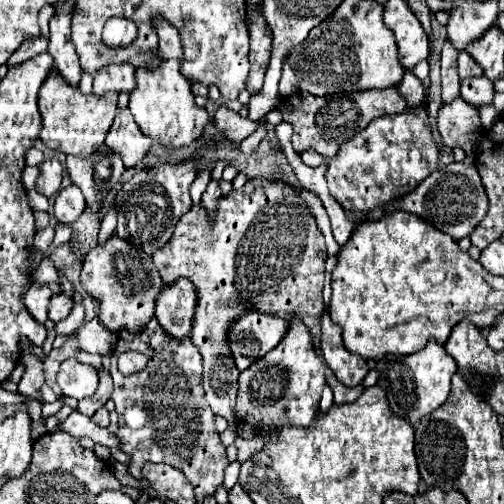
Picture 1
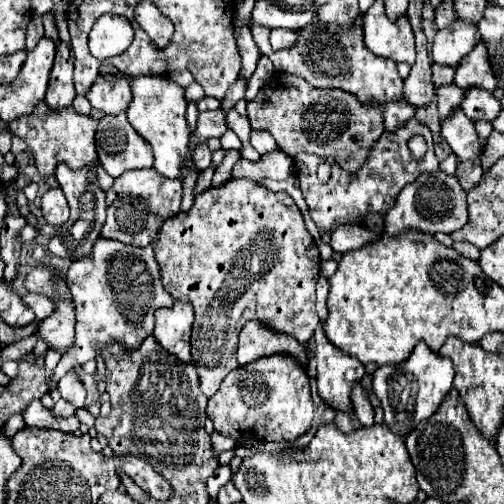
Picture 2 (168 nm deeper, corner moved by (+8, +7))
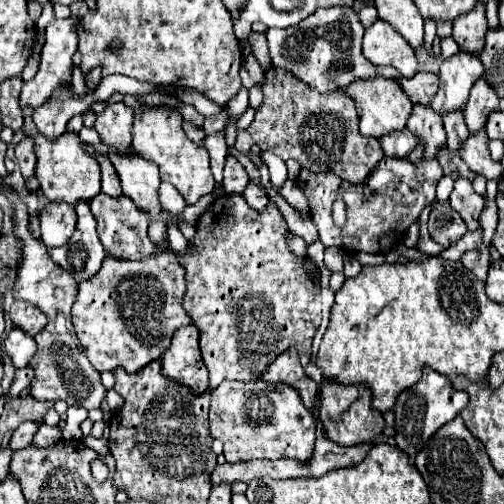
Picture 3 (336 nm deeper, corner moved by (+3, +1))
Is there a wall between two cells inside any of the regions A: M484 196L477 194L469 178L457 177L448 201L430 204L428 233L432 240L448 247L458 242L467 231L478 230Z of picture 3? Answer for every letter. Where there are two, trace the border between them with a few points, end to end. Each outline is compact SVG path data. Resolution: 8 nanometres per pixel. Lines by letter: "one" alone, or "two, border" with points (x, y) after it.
A: two, border (448, 200), (450, 205), (466, 223), (469, 230)

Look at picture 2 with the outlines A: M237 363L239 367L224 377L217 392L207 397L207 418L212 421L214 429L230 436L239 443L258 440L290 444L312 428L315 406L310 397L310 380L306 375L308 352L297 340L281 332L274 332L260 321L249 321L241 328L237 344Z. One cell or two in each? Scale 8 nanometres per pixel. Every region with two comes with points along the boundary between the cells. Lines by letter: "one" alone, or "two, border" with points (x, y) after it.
A: two, border (239, 366), (267, 355), (284, 354), (294, 358), (305, 371)

